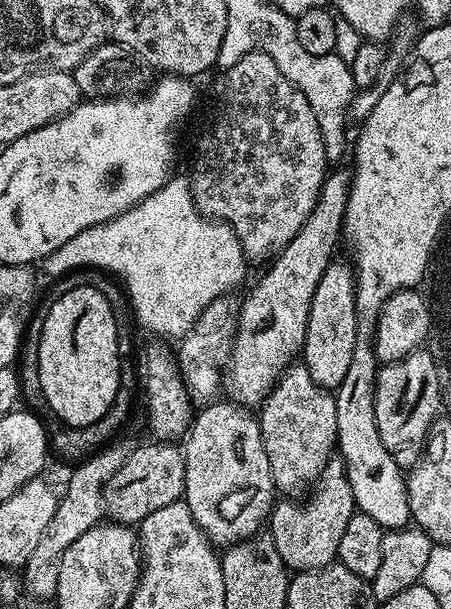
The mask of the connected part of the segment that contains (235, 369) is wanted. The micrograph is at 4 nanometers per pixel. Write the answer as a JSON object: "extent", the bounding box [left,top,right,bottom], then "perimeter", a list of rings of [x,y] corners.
{"extent":[225,167,352,406],"perimeter":[[[341,167],[332,168],[323,178],[317,203],[313,211],[309,211],[309,219],[301,231],[297,231],[297,235],[293,235],[289,244],[266,266],[267,274],[248,291],[247,302],[242,302],[238,334],[225,366],[225,393],[227,389],[226,396],[236,405],[262,406],[288,365],[300,356],[313,291],[317,291],[321,275],[336,256],[335,248],[341,245],[352,170],[337,168]]]}

